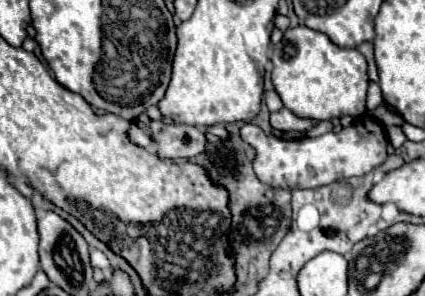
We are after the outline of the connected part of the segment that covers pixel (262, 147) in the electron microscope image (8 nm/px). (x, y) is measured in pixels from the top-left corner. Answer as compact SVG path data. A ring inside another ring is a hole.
M371 113L355 117L353 125L343 127L341 131L329 131L319 137L301 137L301 139L281 139L275 135L265 135L257 125L243 125L241 139L255 149L253 171L259 181L281 187L281 189L315 189L329 185L339 179L365 175L387 159L387 133Z

